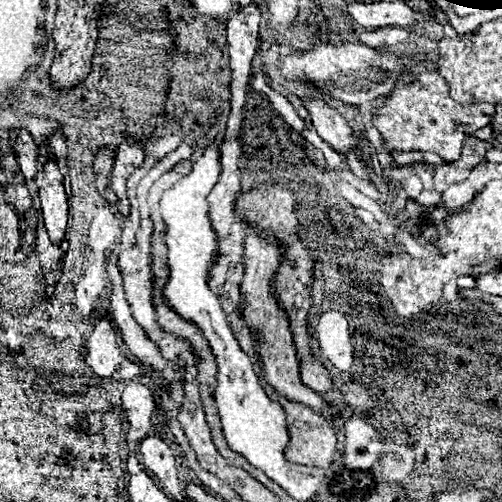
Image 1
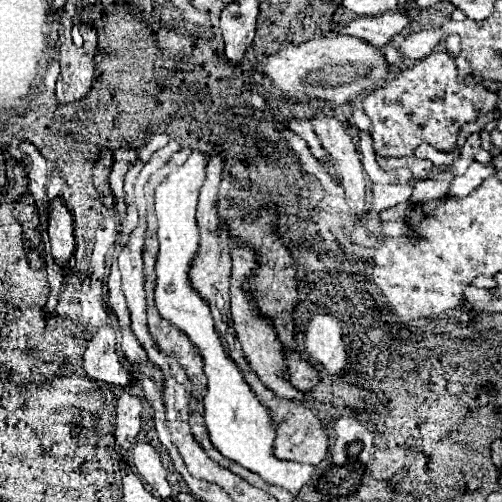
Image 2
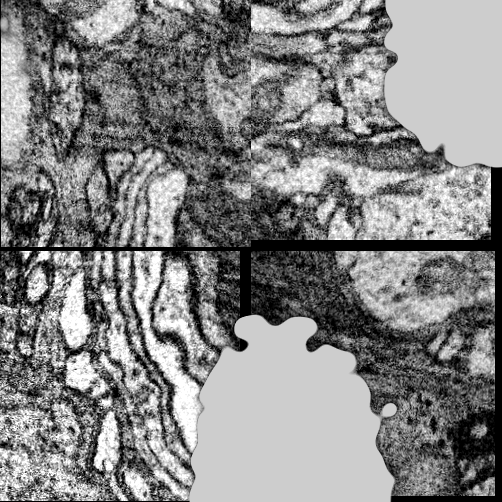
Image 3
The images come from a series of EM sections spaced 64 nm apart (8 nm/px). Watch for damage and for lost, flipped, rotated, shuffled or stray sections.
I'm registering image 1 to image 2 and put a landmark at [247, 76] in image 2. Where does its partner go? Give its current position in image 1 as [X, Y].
[256, 79]

